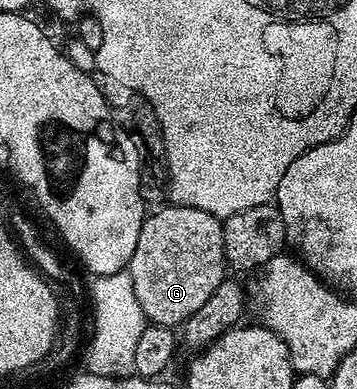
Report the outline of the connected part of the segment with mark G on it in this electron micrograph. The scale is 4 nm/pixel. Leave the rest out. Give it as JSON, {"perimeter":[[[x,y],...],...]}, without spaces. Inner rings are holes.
{"perimeter":[[[166,204],[158,209],[162,208],[163,210],[158,210],[155,214],[153,211],[143,222],[140,240],[136,240],[136,252],[132,252],[128,273],[132,288],[136,292],[136,300],[140,300],[140,308],[147,323],[178,328],[193,314],[200,312],[200,307],[208,300],[208,296],[212,296],[212,292],[216,292],[220,283],[227,277],[228,267],[222,235],[223,219],[191,206]]]}

